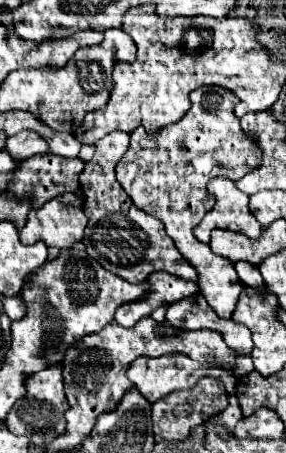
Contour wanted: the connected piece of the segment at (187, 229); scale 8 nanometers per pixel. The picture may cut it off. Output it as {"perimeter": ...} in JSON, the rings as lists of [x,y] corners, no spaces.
{"perimeter":[[[199,87],[191,93],[191,109],[181,121],[161,129],[155,139],[149,139],[143,129],[137,129],[131,135],[127,153],[117,163],[117,179],[133,205],[163,221],[165,231],[175,241],[179,253],[195,265],[201,295],[223,319],[231,319],[243,283],[239,281],[233,263],[211,253],[205,243],[199,243],[193,229],[213,207],[205,187],[209,179],[227,177],[231,181],[239,181],[259,167],[259,147],[255,139],[245,135],[239,127],[239,119],[233,115],[235,105],[237,97],[231,91],[223,87]]]}

